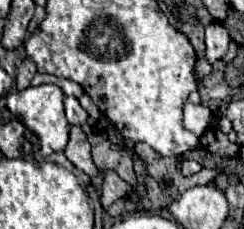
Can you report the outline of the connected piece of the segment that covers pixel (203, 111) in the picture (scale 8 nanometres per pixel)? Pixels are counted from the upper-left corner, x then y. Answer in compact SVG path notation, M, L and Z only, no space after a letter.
M190 100L184 104L184 128L194 132L196 136L204 134L204 130L210 124L210 118L212 118L212 112L208 106L194 104Z

